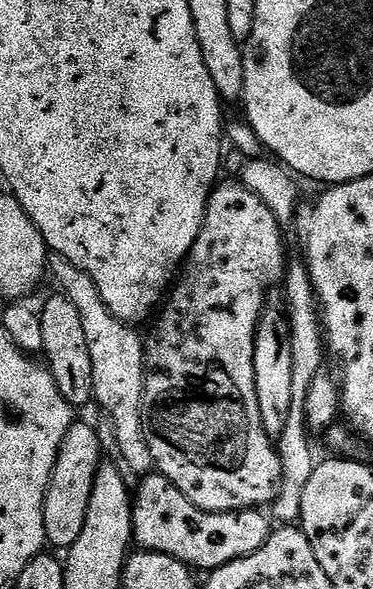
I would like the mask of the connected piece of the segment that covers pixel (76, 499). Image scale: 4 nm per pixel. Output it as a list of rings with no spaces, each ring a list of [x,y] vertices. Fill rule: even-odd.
[[[81,422],[72,424],[59,446],[57,461],[49,479],[49,488],[45,491],[43,522],[45,523],[45,538],[50,545],[54,544],[61,550],[67,550],[73,545],[75,538],[83,534],[83,522],[87,522],[87,502],[91,502],[91,486],[95,486],[95,474],[102,462],[101,440],[97,437],[96,430],[89,424],[81,424]]]

